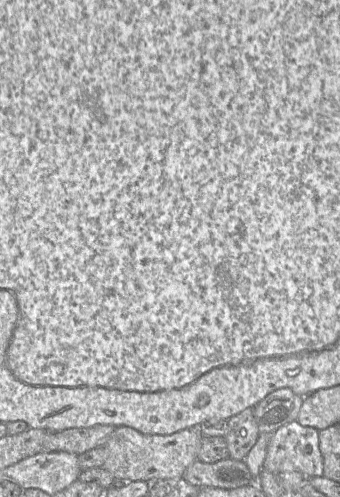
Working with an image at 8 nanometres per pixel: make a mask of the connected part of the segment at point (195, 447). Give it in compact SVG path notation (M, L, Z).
M120 426L107 444L107 458L102 468L110 472L117 481L151 481L151 480L168 480L179 479L185 471L198 460L201 450L203 435L199 427L184 429L171 435L147 435L131 427Z

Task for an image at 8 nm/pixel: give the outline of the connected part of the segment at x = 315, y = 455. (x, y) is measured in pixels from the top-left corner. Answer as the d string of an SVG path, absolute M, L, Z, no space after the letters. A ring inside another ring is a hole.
M298 420L278 429L267 446L263 470L273 474L297 471L308 478L322 477L324 461L319 430L302 426Z

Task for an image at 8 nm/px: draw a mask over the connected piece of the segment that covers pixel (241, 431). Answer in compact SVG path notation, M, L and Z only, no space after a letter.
M247 408L231 417L227 424L228 434L226 435L226 442L229 451L228 458L244 461L256 444L259 435L254 408Z

